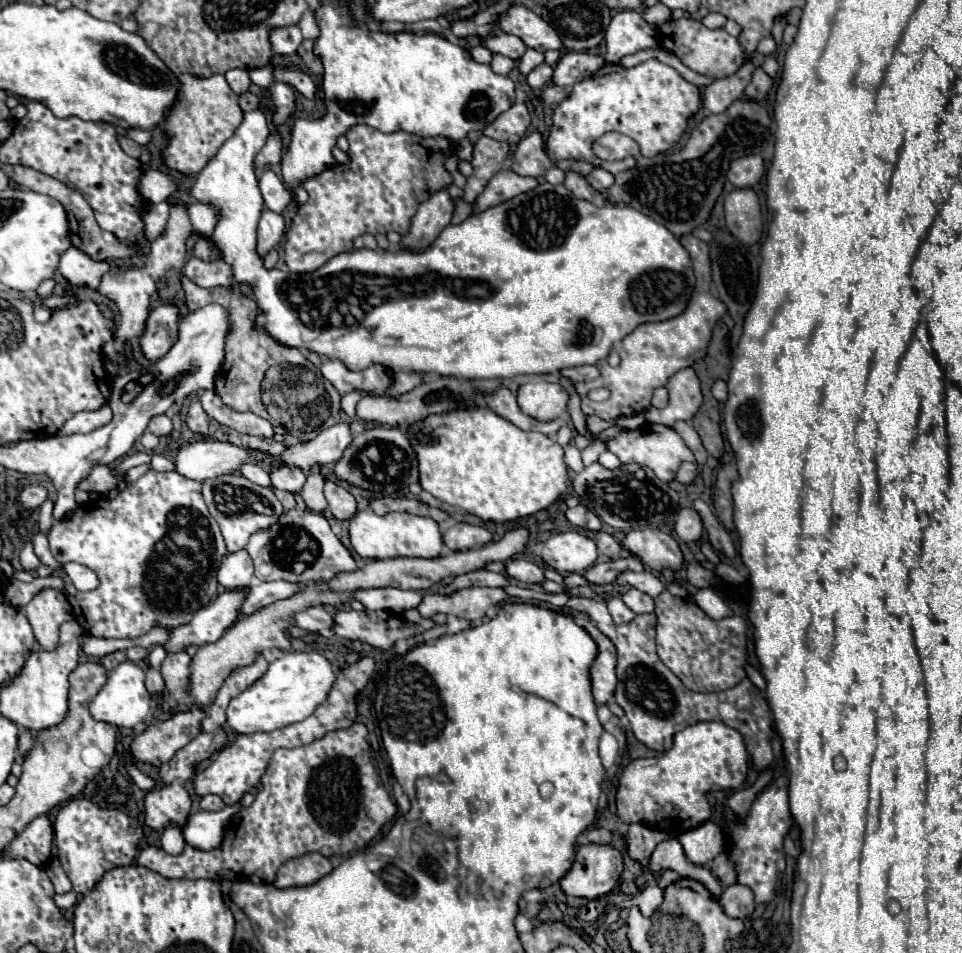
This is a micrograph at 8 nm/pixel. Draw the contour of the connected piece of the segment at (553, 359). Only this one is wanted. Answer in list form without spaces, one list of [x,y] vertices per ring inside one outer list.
[[[261,110],[247,112],[241,126],[235,130],[231,140],[227,140],[219,152],[209,160],[209,164],[195,176],[189,192],[193,198],[197,198],[203,204],[215,204],[219,208],[219,224],[211,236],[215,246],[219,246],[221,260],[233,268],[233,278],[239,284],[247,284],[253,290],[255,302],[257,302],[257,316],[253,326],[265,330],[273,340],[277,340],[283,346],[289,348],[307,348],[319,356],[325,356],[329,360],[341,360],[347,364],[351,370],[363,370],[369,368],[371,364],[383,364],[385,368],[393,372],[419,372],[419,374],[441,374],[441,376],[451,376],[451,378],[465,378],[465,380],[503,380],[503,378],[515,378],[515,376],[525,376],[525,374],[555,374],[563,368],[569,366],[583,366],[583,364],[595,364],[601,358],[609,356],[611,346],[617,340],[623,340],[631,330],[635,330],[639,324],[645,322],[661,322],[669,320],[673,316],[679,316],[693,292],[695,286],[695,276],[691,268],[691,260],[687,250],[681,246],[681,242],[667,232],[661,224],[651,220],[649,216],[643,216],[635,208],[615,208],[611,204],[597,208],[595,204],[589,204],[585,200],[575,198],[563,184],[551,186],[551,184],[541,184],[531,192],[519,194],[499,206],[487,208],[483,212],[471,214],[467,220],[461,224],[451,224],[443,228],[443,232],[435,238],[435,242],[417,252],[407,252],[407,250],[369,250],[369,248],[355,248],[351,252],[341,252],[339,256],[333,256],[327,264],[317,268],[315,272],[307,274],[291,274],[283,272],[279,268],[265,268],[263,260],[257,254],[257,234],[255,226],[263,210],[263,198],[257,186],[257,178],[253,172],[253,160],[257,152],[263,148],[269,136],[269,124],[267,116]]]

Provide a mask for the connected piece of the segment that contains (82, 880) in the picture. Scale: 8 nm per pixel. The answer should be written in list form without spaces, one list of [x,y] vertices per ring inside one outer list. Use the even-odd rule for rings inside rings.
[[[69,800],[53,822],[59,860],[65,874],[73,882],[73,892],[87,894],[103,878],[105,872],[119,866],[129,866],[137,854],[135,844],[141,836],[141,826],[133,822],[123,810],[111,806],[95,806],[91,800]],[[131,836],[133,840],[131,840]],[[127,850],[127,852],[125,852]]]

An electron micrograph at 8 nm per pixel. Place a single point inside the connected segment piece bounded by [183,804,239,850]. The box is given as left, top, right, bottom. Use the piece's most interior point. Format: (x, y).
(204, 830)

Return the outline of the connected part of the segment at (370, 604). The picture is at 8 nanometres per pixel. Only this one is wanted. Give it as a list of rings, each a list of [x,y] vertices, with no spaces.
[[[399,588],[357,590],[353,596],[355,596],[355,600],[363,602],[367,610],[393,610],[395,614],[417,608],[423,600],[423,596],[419,592],[399,590]]]

